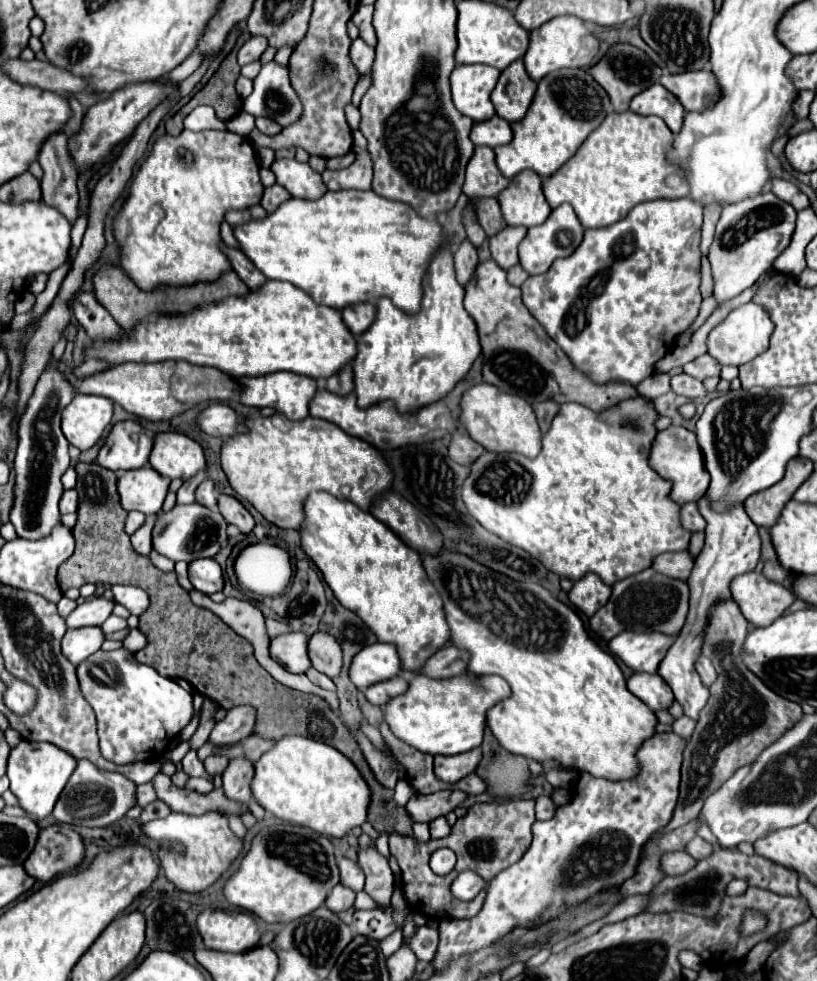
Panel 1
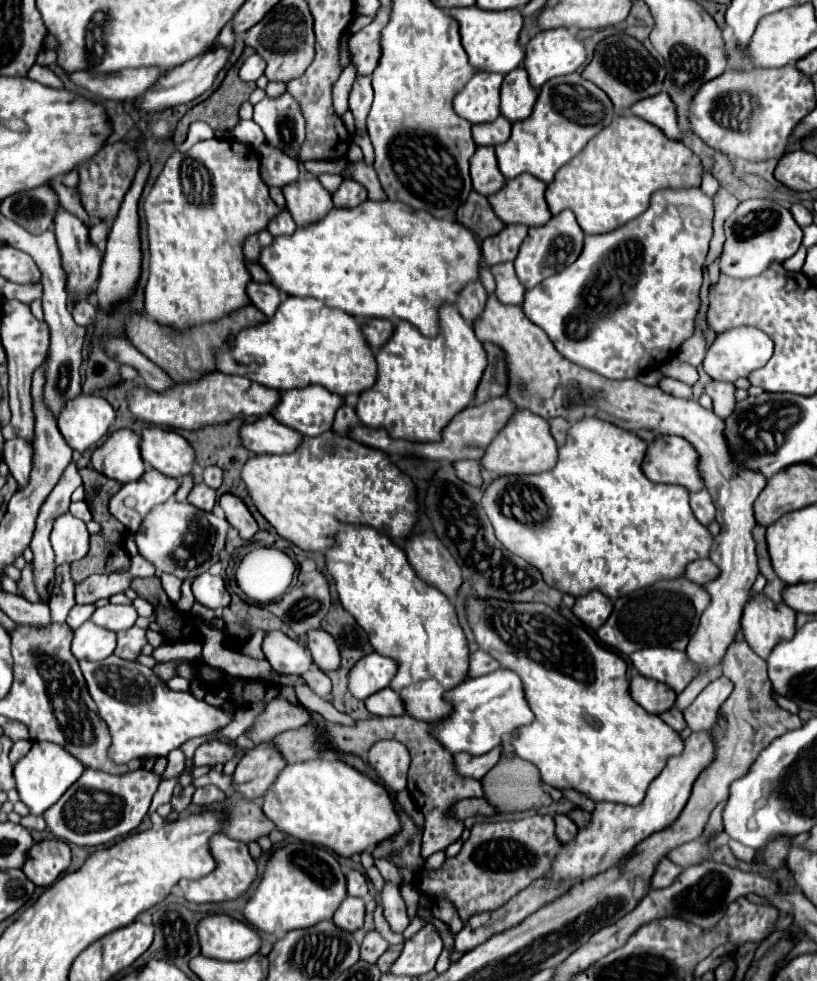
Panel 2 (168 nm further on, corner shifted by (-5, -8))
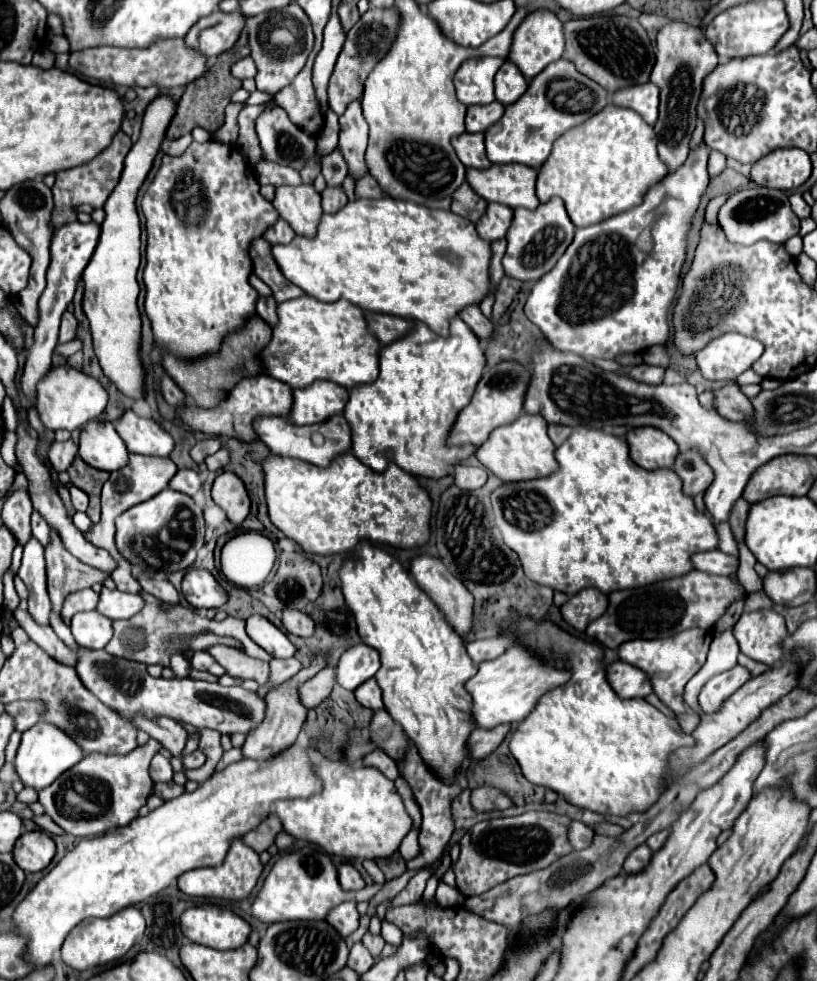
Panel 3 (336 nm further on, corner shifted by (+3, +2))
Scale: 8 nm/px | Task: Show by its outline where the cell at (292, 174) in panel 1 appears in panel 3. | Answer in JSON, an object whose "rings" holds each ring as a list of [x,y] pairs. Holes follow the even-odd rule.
{"rings":[[[280,186],[276,188],[276,198],[272,204],[280,218],[284,218],[298,236],[316,236],[322,208],[320,194],[314,190],[314,186]]]}

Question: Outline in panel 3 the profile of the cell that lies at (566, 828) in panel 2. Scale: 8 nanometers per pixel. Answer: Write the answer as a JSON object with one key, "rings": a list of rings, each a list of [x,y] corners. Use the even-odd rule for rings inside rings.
{"rings":[[[572,822],[570,830],[568,830],[568,838],[570,838],[570,844],[574,846],[574,850],[584,850],[592,844],[594,832],[588,826],[584,826],[582,822]]]}

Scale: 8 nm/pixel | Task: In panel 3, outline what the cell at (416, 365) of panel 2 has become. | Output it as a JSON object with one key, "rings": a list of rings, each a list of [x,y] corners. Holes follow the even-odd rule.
{"rings":[[[460,320],[450,322],[450,336],[440,338],[426,324],[415,322],[408,336],[384,346],[380,350],[380,376],[372,384],[360,384],[350,390],[350,400],[344,408],[344,418],[352,430],[352,452],[368,468],[380,472],[388,464],[396,464],[412,476],[424,478],[444,478],[450,472],[450,466],[476,454],[476,446],[452,446],[448,444],[450,430],[458,418],[458,412],[472,400],[476,386],[482,378],[486,358],[480,348],[476,334]]]}

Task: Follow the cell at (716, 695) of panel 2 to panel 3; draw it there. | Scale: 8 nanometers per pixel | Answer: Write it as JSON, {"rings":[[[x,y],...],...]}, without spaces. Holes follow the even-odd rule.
{"rings":[[[734,666],[718,676],[714,676],[700,692],[698,696],[698,702],[700,702],[700,708],[706,712],[706,714],[714,714],[722,702],[732,696],[742,684],[746,684],[750,680],[750,672],[744,668],[744,666]]]}

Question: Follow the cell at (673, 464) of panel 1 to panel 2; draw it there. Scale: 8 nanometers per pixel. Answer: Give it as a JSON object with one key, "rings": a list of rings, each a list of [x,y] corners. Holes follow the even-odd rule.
{"rings":[[[656,436],[656,440],[648,446],[642,470],[652,482],[678,484],[688,492],[698,492],[704,488],[698,460],[700,456],[696,448],[684,438]]]}

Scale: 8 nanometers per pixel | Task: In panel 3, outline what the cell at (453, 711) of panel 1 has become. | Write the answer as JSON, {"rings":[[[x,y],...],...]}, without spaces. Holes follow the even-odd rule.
{"rings":[[[510,646],[496,660],[488,660],[478,664],[478,674],[466,682],[466,690],[474,700],[474,724],[476,728],[494,728],[498,724],[516,724],[522,722],[536,706],[546,690],[568,682],[568,670],[552,670],[548,662],[540,662],[536,654],[528,654],[524,646]]]}

